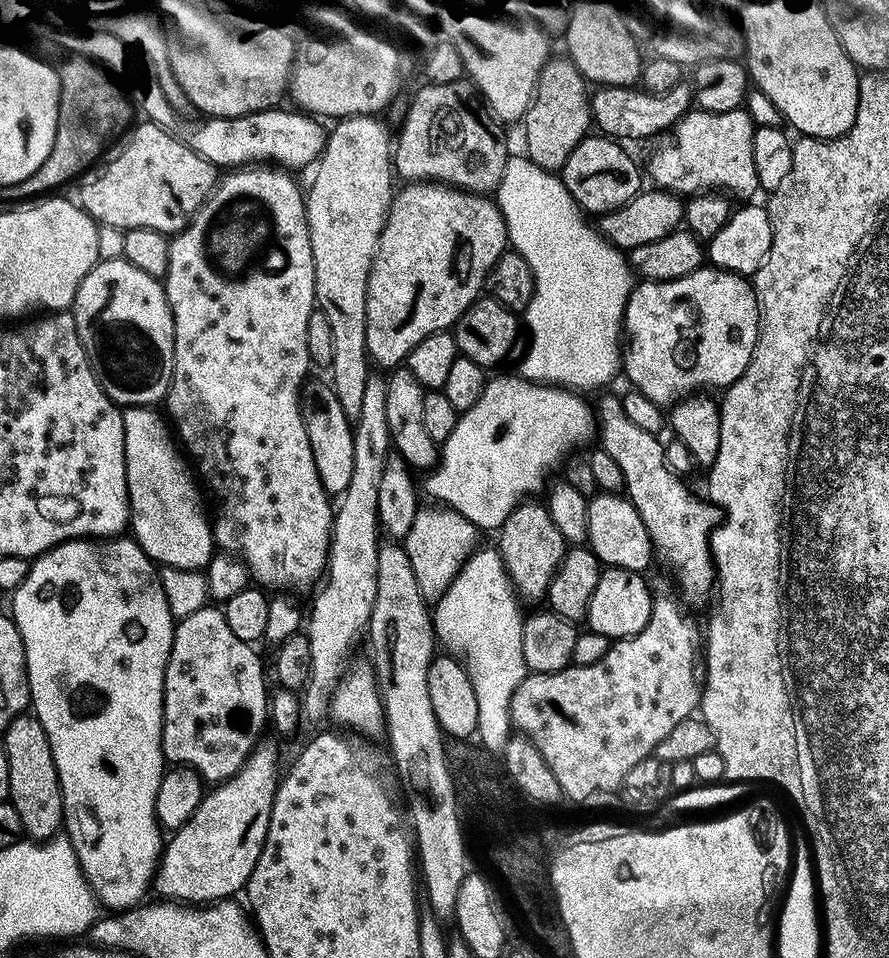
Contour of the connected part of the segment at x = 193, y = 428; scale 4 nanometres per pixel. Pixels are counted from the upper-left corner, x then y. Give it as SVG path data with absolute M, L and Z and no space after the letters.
M244 166L239 170L229 171L225 176L228 177L225 180L223 177L205 196L204 203L196 209L196 215L189 220L186 227L175 233L170 240L168 274L162 280L174 318L174 366L166 397L166 416L183 451L190 457L199 479L204 479L209 490L220 499L216 520L214 516L211 521L215 547L243 560L248 567L249 577L265 590L308 588L325 575L328 567L334 504L333 501L328 501L331 500L330 493L324 489L318 478L318 466L314 466L310 438L306 438L304 414L300 410L300 383L308 372L308 327L312 324L312 308L314 312L317 307L314 254L310 246L308 219L304 217L306 196L302 188L300 192L299 186L288 177L291 175L276 166Z

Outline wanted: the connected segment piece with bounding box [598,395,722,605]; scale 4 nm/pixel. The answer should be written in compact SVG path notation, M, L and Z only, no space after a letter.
M619 395L601 398L600 408L598 404L599 447L606 454L610 454L610 458L614 458L614 462L618 462L618 467L622 470L622 478L624 479L624 492L628 499L632 501L634 510L638 510L642 522L650 534L655 555L659 559L661 556L664 559L665 566L673 571L672 574L680 586L681 593L679 592L679 595L682 597L683 603L685 605L704 604L708 600L708 595L711 592L713 595L714 592L716 570L712 563L712 529L720 523L722 513L715 504L707 499L701 498L699 500L668 469L668 464L664 461L664 448L660 445L660 438L655 432L647 432L646 430L641 430L639 426L634 426L634 422L630 422L630 418L626 418L624 402Z

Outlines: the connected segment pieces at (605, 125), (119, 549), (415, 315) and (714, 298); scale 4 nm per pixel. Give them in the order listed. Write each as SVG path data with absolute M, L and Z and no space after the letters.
M681 82L664 96L656 96L636 86L600 86L591 93L590 107L595 127L603 135L617 142L644 140L647 136L657 135L656 137L659 137L661 134L667 133L687 112L693 111L694 88L687 82Z
M109 538L99 542L90 539L67 540L57 548L43 552L31 561L26 582L11 593L12 609L10 615L20 632L26 654L26 670L30 686L31 711L36 720L42 722L42 730L46 730L46 738L50 742L50 750L54 754L54 766L60 779L60 793L64 799L63 831L72 844L74 854L84 871L92 892L97 901L108 910L127 910L135 908L147 892L158 872L158 861L162 855L162 829L156 823L156 799L158 786L166 771L164 747L162 746L162 726L164 725L164 675L172 649L174 617L170 614L170 606L166 602L166 594L162 590L160 573L157 565L140 549L132 538Z
M412 182L404 189L397 191L392 197L392 205L388 208L388 220L384 224L384 229L380 235L380 241L376 247L376 257L372 260L370 278L366 286L366 346L371 363L380 368L395 369L403 365L408 359L408 352L422 342L422 338L430 338L430 334L435 332L449 331L460 319L460 315L468 309L471 304L475 304L481 295L488 279L488 271L499 262L509 247L507 226L504 224L503 214L495 199L484 194L466 192L460 188L454 188L446 184L435 182Z
M701 266L699 268L695 268L693 272L690 274L686 274L682 278L674 278L673 280L644 280L643 282L637 283L635 287L633 287L632 291L629 294L628 301L626 302L625 312L624 312L624 320L623 320L623 335L622 335L622 347L623 347L623 365L622 372L623 375L628 375L628 380L633 389L635 391L640 392L646 398L650 398L650 402L654 402L655 404L659 404L661 406L671 406L693 394L699 393L701 390L708 390L704 388L720 388L719 390L726 390L732 384L736 383L738 377L744 373L746 370L746 366L750 362L750 358L754 354L754 350L756 349L756 343L758 342L758 338L760 337L760 307L758 306L758 302L756 301L756 289L754 287L753 281L751 279L739 276L736 272L727 272L725 268L717 268L715 266Z

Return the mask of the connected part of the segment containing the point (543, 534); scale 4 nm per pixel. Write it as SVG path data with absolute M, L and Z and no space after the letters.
M521 502L508 515L506 522L500 525L498 551L504 563L504 569L512 579L512 587L517 593L525 601L526 599L543 601L548 595L552 575L556 573L556 567L564 557L566 542L562 534L558 534L558 526L554 526L547 507L543 503L532 503L536 502Z

